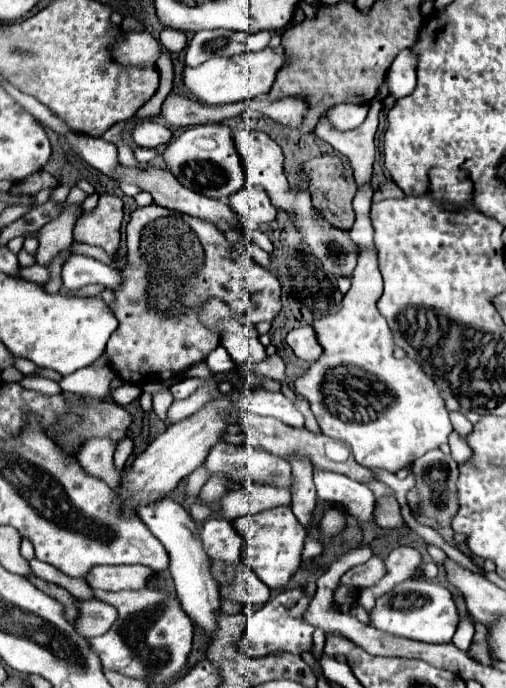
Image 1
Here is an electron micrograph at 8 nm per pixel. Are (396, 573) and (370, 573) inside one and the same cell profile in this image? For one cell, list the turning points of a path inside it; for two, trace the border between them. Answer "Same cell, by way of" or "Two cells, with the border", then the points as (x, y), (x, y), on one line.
Two cells, with the border (357, 592), (363, 589), (373, 587), (373, 585), (376, 585), (379, 582), (379, 579), (381, 579), (383, 575), (386, 575), (387, 570), (384, 561)

